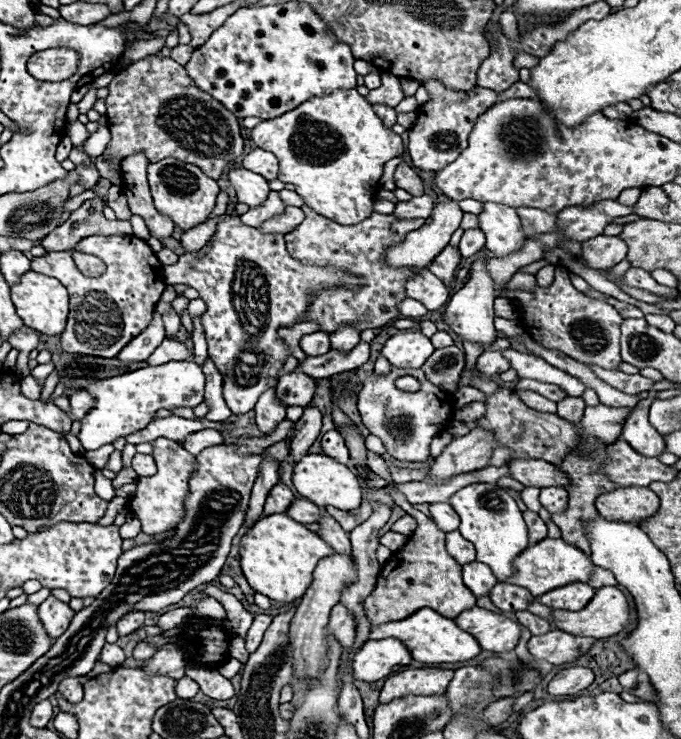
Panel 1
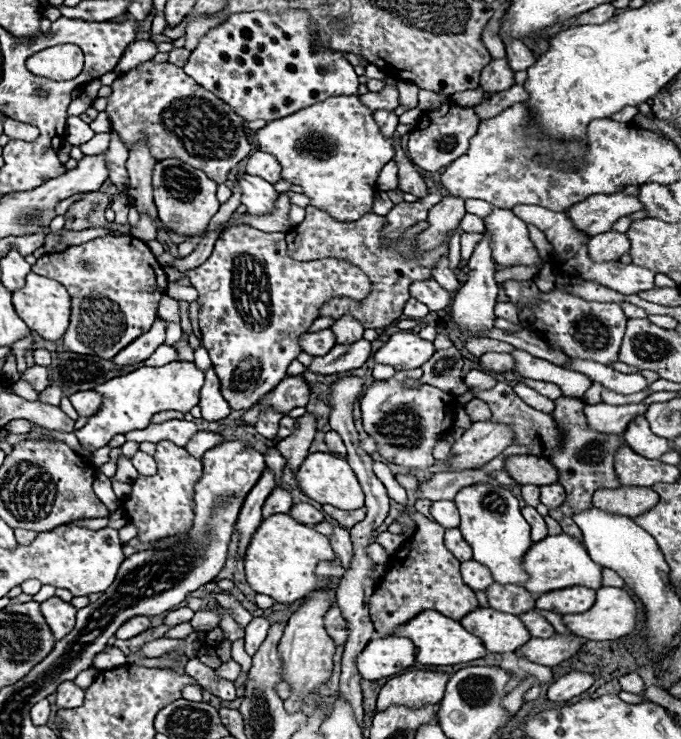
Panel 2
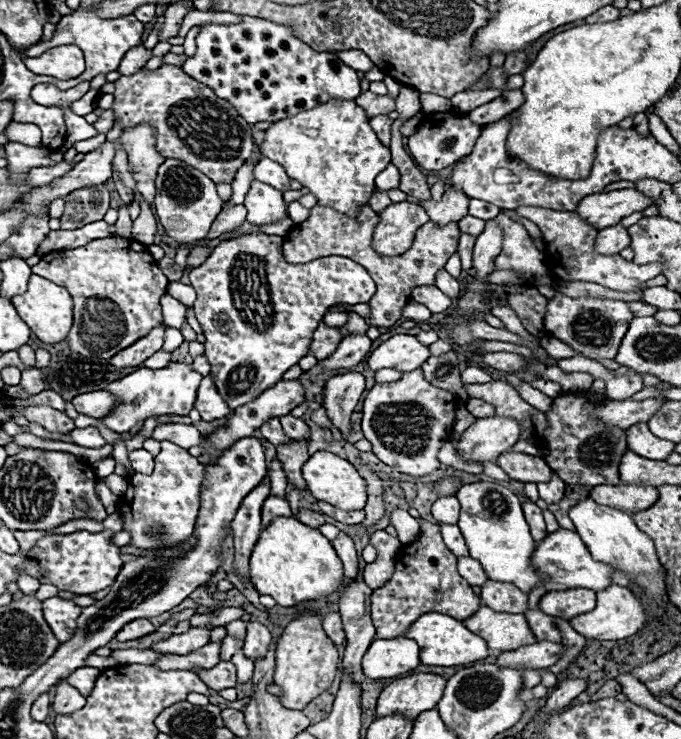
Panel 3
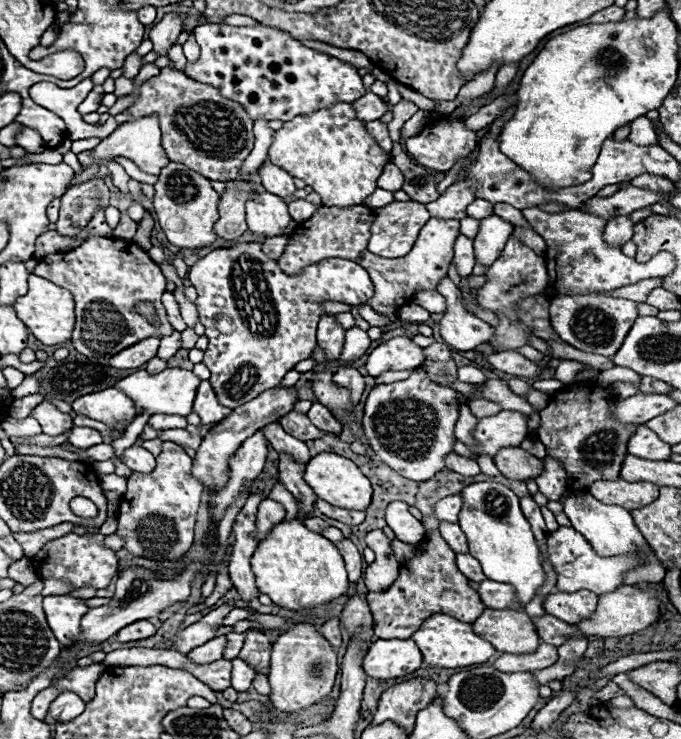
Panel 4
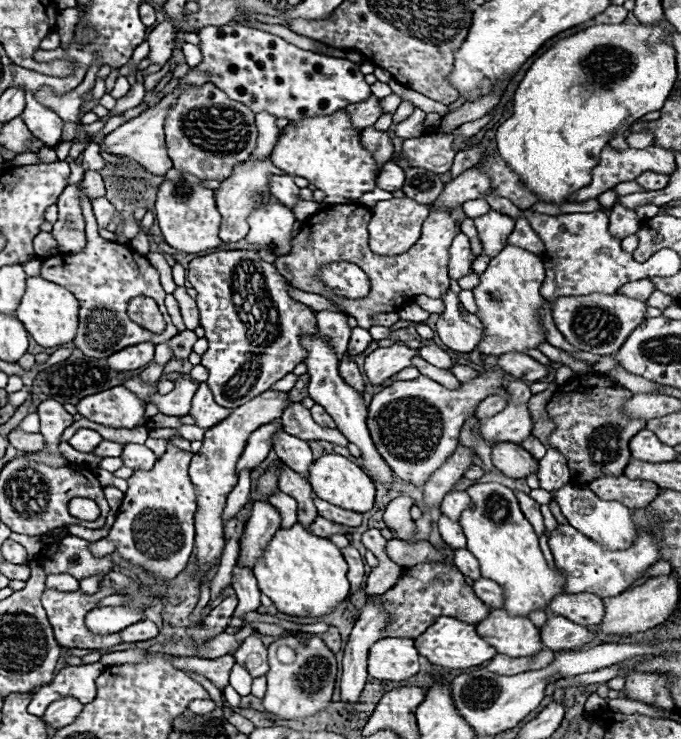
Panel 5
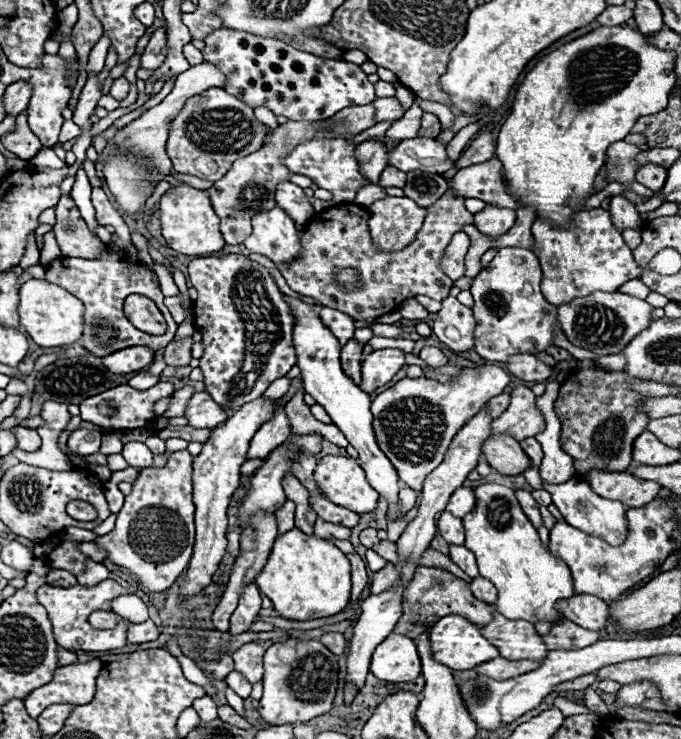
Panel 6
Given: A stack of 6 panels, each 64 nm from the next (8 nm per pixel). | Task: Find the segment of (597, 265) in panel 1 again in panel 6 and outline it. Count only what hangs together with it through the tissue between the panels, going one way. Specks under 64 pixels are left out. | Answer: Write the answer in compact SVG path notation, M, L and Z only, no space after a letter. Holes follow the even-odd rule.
M612 196L610 202L610 216L614 226L624 232L624 230L632 230L632 228L640 228L640 214L636 212L634 204L630 200L626 200L624 196Z

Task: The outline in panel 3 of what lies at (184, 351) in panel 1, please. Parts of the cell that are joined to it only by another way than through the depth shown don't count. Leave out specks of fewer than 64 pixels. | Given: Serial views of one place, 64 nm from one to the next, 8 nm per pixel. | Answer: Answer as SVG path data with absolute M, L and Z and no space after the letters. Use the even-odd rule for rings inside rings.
M158 350L154 356L150 356L150 358L144 362L144 366L146 366L146 368L164 368L166 364L170 364L170 360L172 360L172 354L170 354L170 352Z

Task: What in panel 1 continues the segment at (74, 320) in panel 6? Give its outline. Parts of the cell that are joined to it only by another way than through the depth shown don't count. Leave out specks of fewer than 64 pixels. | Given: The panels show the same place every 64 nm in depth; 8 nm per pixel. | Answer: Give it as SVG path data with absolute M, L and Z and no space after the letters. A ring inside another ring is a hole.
M30 270L30 272L24 272L20 276L20 282L10 286L10 290L12 290L12 302L16 306L16 314L24 320L28 328L34 328L40 334L48 334L48 336L58 336L62 328L66 328L68 292L58 280Z

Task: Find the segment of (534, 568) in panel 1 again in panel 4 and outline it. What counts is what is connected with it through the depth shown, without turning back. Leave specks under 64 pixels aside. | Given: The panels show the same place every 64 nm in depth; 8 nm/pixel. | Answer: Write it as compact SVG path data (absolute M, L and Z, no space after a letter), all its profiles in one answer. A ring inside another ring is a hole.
M560 526L558 530L550 532L546 538L546 554L552 564L552 570L556 572L556 586L558 592L576 592L576 590L590 590L596 594L612 592L614 588L622 586L622 574L640 566L640 558L636 556L610 556L602 558L598 556L592 546L584 540L582 534L578 534L574 528Z

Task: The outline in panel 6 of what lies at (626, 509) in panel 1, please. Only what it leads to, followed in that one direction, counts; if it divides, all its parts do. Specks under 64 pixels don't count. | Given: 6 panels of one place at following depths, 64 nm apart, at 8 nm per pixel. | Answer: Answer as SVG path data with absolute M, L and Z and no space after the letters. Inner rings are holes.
M594 470L588 474L586 482L592 486L594 492L598 492L602 498L610 500L622 500L622 504L630 506L642 506L650 504L660 492L660 486L648 480L638 480L630 476L628 472L600 472Z

